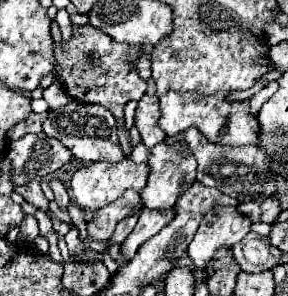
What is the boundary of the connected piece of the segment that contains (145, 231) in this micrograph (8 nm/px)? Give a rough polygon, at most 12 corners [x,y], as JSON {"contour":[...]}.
{"contour":[[142,209],[138,225],[120,247],[130,261],[146,239],[174,217],[174,209]]}

